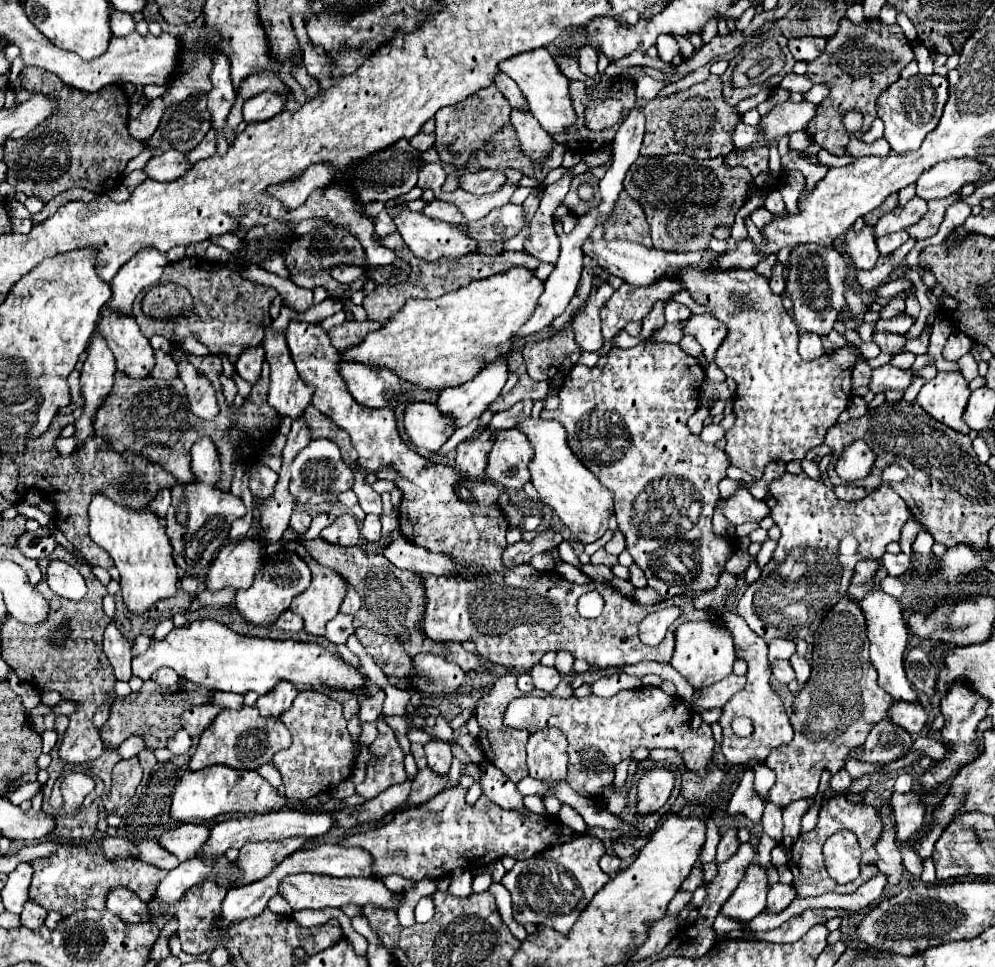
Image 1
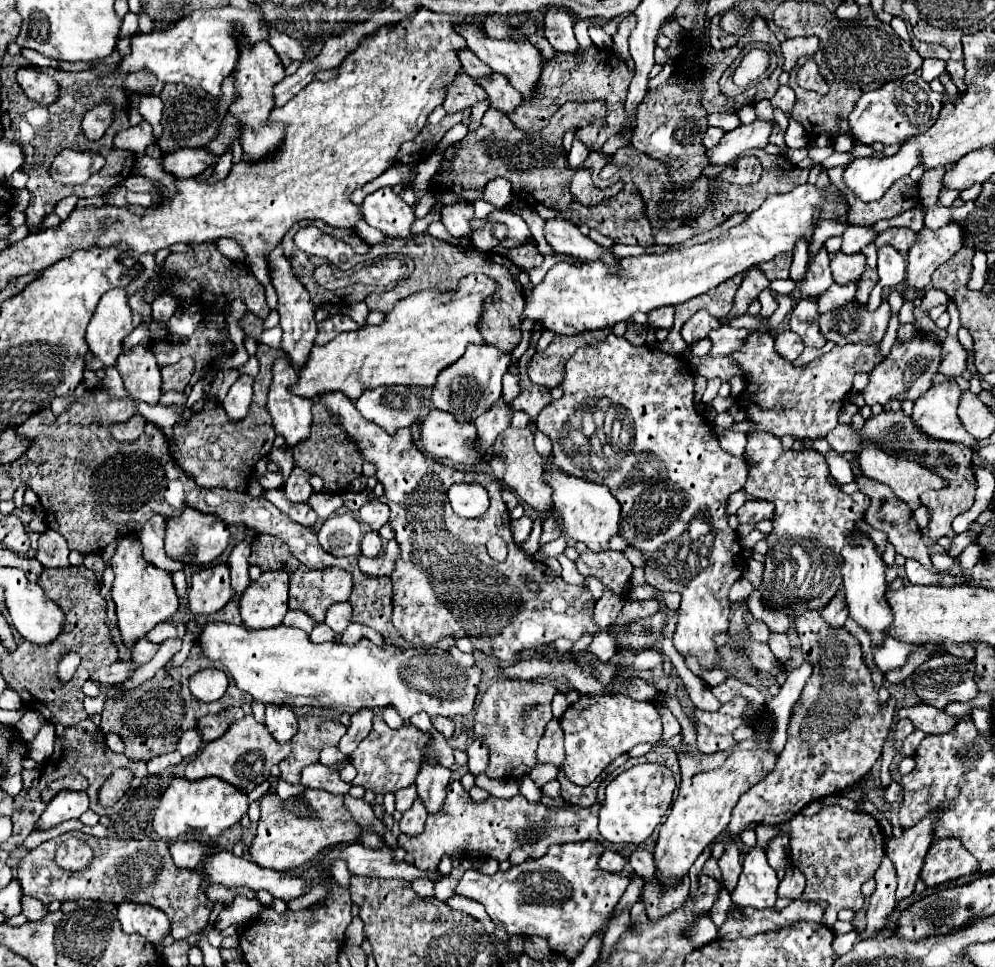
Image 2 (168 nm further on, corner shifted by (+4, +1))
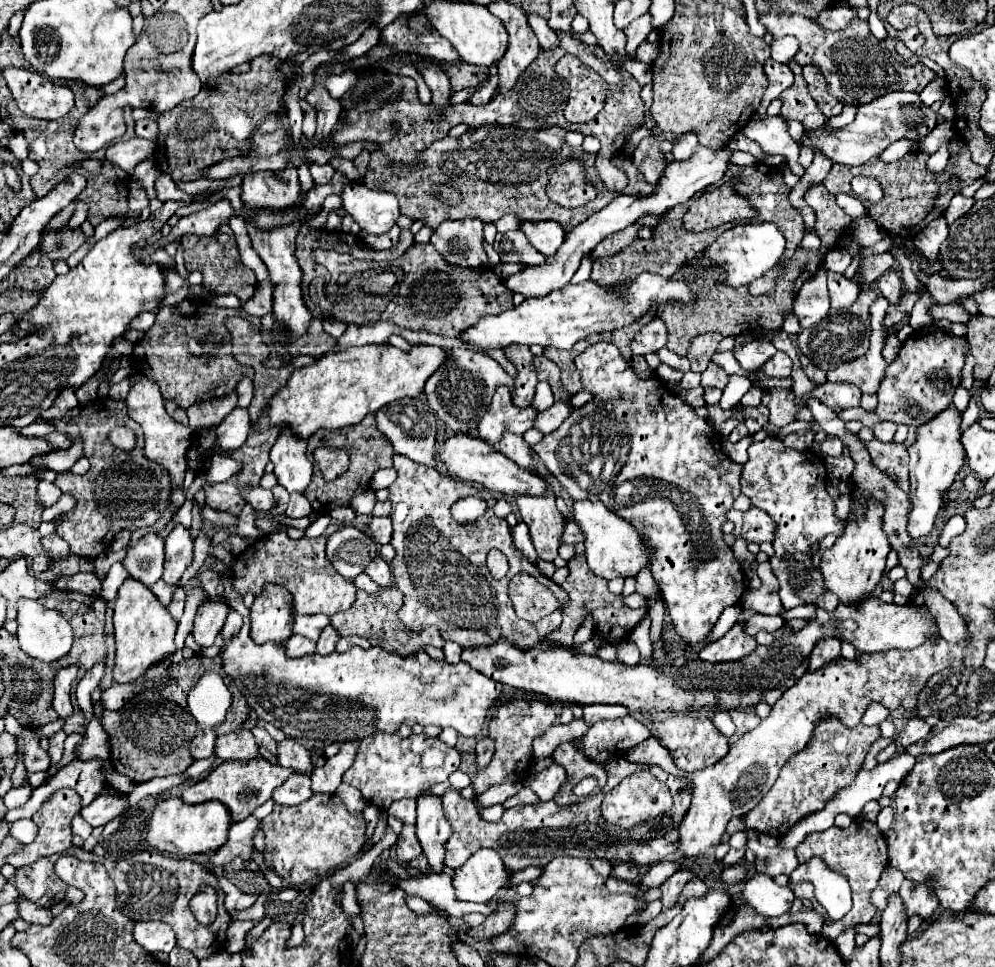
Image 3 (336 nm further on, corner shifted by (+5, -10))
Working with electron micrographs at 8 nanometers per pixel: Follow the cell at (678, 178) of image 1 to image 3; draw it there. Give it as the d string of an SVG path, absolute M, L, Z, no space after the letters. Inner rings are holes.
M653 135L645 137L641 141L641 145L639 145L639 149L635 149L633 163L645 175L647 183L653 185L653 181L657 181L657 177L661 177L663 151L659 149L659 143L657 143L657 139Z

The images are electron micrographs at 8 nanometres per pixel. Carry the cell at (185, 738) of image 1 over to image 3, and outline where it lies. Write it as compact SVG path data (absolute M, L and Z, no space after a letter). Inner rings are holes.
M205 673L189 693L187 701L197 723L197 733L191 741L191 753L195 759L207 759L215 751L215 725L225 721L225 713L231 705L231 693L219 673Z

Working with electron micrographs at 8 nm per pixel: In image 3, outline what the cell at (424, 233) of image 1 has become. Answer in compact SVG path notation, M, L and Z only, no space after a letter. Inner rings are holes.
M349 183L341 193L345 211L359 223L361 229L381 235L397 223L397 197L385 191L373 191L363 183Z

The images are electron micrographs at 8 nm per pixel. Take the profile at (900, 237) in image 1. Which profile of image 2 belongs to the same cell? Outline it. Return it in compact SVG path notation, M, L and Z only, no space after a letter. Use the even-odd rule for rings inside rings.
M890 244L878 248L878 276L882 286L898 286L906 274L904 256Z

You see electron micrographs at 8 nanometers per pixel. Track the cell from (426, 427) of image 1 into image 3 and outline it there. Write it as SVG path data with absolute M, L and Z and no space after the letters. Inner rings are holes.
M457 435L457 437L447 439L439 449L439 459L445 463L451 477L461 479L461 481L481 483L485 489L497 491L497 493L503 493L503 495L509 495L509 497L515 497L515 495L521 495L521 493L543 495L545 487L549 485L545 479L537 477L533 471L523 469L517 463L513 463L509 457L499 453L487 441L467 437L467 435Z

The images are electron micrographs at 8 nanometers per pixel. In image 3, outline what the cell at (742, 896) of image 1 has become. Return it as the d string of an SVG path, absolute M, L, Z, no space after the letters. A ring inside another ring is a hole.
M753 873L745 881L743 899L765 917L779 917L787 913L795 901L795 895L789 887L779 887L769 875Z

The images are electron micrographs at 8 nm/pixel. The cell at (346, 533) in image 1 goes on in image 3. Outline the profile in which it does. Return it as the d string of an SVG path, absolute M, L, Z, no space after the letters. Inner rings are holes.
M355 527L335 531L327 541L327 557L345 579L355 579L365 571L369 561L379 557L381 545Z

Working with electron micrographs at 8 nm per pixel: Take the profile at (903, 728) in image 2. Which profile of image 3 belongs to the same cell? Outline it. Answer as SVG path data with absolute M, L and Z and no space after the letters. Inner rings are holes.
M913 717L913 719L905 725L905 729L899 733L901 745L903 745L903 747L913 745L913 743L925 739L925 737L929 735L929 731L931 731L931 727L929 727L921 717Z

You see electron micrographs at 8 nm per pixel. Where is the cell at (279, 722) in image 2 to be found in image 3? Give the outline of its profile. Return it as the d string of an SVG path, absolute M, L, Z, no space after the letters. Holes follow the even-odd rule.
M287 737L285 741L279 743L279 755L277 757L279 757L281 767L291 767L295 773L311 775L311 771L313 771L311 753L291 737Z

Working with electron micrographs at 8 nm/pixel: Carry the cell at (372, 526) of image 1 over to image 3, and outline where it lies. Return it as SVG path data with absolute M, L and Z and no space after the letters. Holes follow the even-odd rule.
M377 557L377 561L371 561L365 569L365 573L379 585L379 587L391 587L391 569L389 565Z

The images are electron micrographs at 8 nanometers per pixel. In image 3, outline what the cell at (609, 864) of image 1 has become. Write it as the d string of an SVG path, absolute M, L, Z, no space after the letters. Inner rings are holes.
M621 863L621 865L613 867L613 875L623 879L623 881L633 883L633 881L639 879L639 867L635 863Z

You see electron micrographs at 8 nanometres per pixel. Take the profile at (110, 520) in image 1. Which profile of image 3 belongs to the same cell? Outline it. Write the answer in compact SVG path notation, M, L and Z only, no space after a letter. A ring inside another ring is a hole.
M131 577L125 579L117 593L115 601L115 667L113 667L113 681L115 683L133 683L145 671L163 659L171 657L175 653L175 631L177 623L169 615L169 611L157 601L157 597L143 587L139 581L133 581Z

